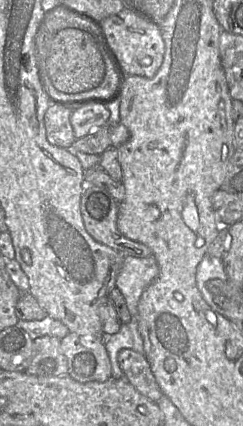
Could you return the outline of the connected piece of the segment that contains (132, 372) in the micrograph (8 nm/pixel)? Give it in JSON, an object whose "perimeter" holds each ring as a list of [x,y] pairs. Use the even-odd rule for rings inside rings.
{"perimeter":[[[123,349],[118,354],[118,364],[124,376],[142,395],[154,402],[163,396],[144,355],[133,349]]]}

